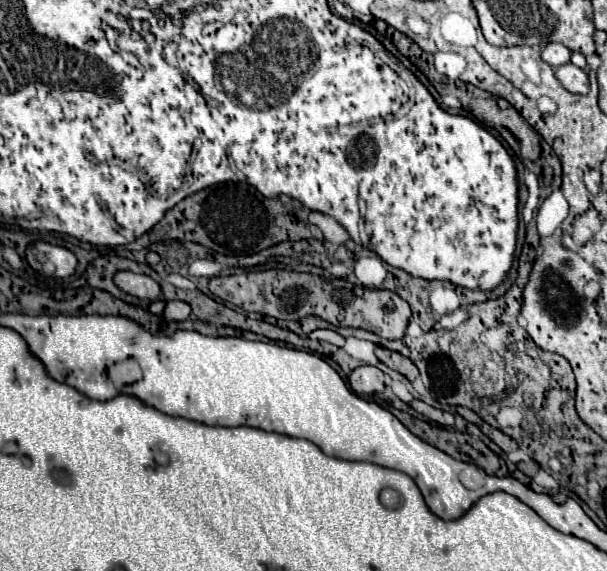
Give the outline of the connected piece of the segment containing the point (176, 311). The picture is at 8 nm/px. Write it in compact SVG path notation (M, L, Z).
M180 300L166 302L164 320L186 320L188 316L190 316L190 306L186 302L180 302Z

